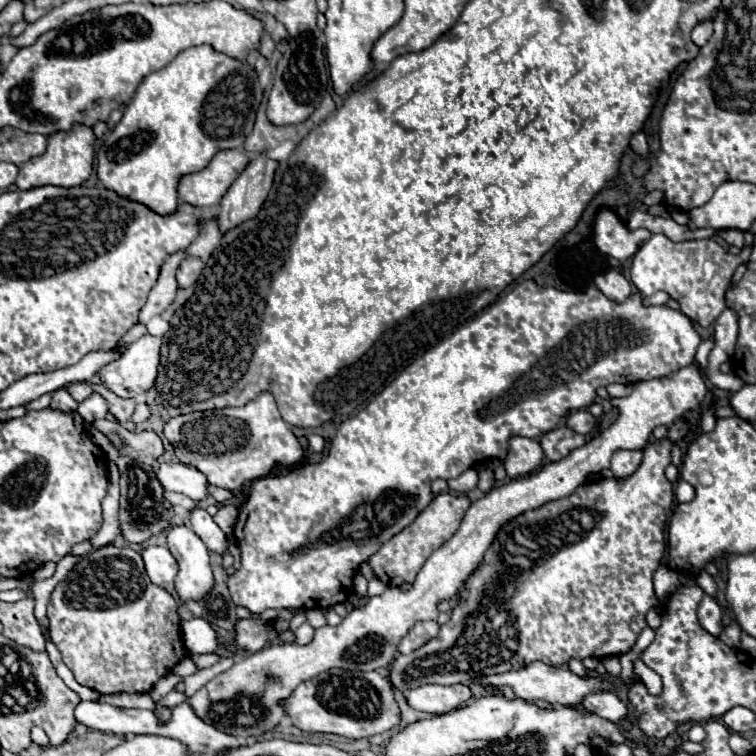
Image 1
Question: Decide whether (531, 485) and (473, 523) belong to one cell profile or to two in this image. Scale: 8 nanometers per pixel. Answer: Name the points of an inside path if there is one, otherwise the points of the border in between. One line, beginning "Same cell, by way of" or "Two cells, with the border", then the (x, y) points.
Same cell, by way of (503, 500)

